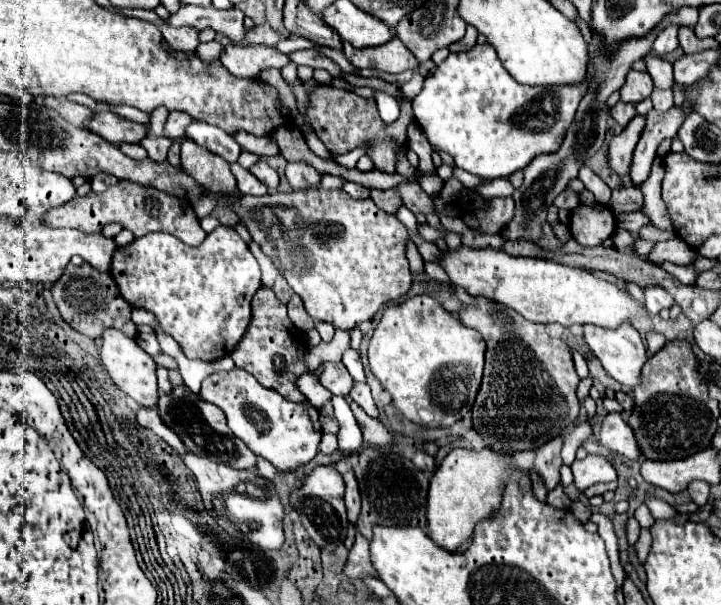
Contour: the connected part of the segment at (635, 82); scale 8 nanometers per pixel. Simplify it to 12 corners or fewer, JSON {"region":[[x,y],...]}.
{"region":[[631,69],[621,87],[623,103],[639,103],[653,91],[649,73]]}

